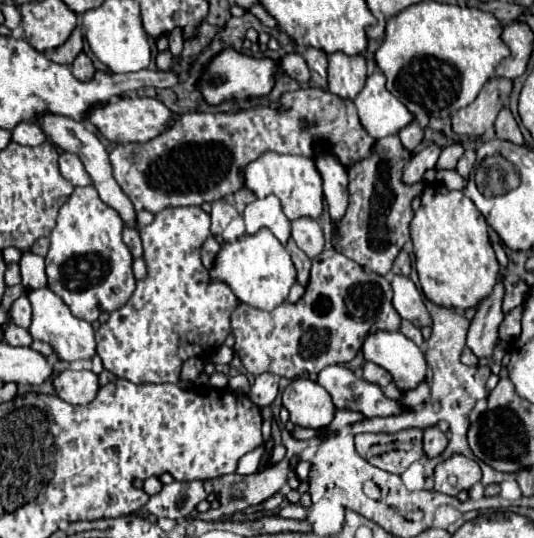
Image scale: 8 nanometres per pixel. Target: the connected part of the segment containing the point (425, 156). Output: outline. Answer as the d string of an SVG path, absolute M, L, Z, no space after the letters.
M429 145L423 151L419 151L417 155L413 155L403 171L403 181L405 183L421 183L425 171L435 169L439 155L441 155L439 145Z

